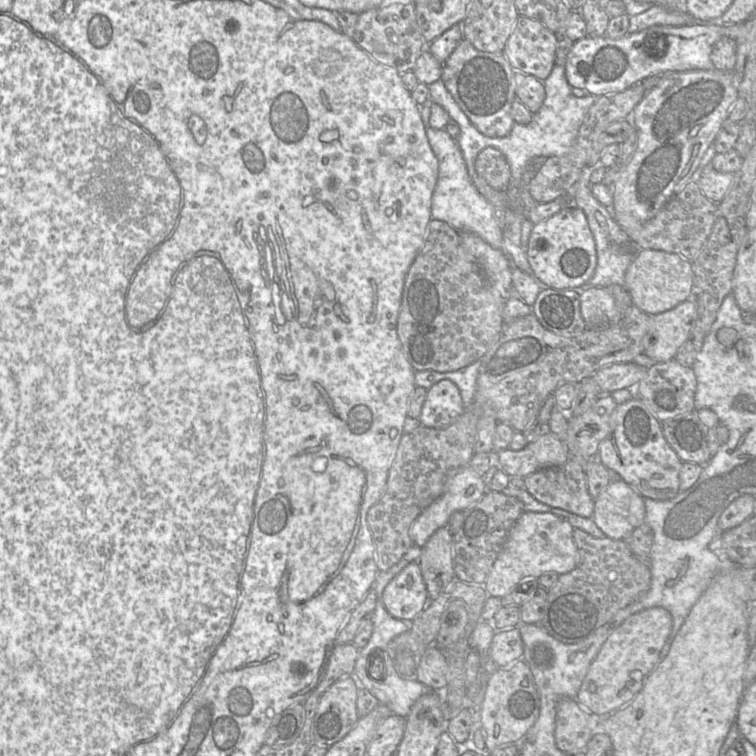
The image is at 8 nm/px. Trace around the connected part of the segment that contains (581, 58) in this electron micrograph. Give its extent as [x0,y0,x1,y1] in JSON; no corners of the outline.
[565,21,742,96]

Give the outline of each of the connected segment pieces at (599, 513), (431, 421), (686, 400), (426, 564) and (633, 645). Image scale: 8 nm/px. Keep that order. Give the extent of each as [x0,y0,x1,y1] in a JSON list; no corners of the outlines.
[[592,479,645,540],[418,379,464,428],[637,359,697,422],[419,523,455,599],[574,607,672,714]]

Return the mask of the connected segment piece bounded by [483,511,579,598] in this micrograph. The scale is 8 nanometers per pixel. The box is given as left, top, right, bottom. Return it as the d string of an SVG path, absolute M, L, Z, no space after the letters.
M523 511L510 529L483 584L488 595L502 598L524 579L538 578L546 572L563 574L574 569L579 554L573 540L573 530L565 518L555 514Z

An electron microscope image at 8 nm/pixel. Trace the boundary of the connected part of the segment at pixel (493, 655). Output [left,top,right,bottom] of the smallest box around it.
[489,629,524,667]

